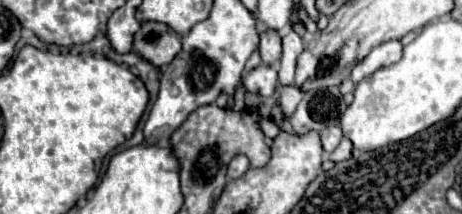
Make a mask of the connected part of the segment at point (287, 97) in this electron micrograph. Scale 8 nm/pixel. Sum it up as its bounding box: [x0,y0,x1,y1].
[274,85,302,119]

